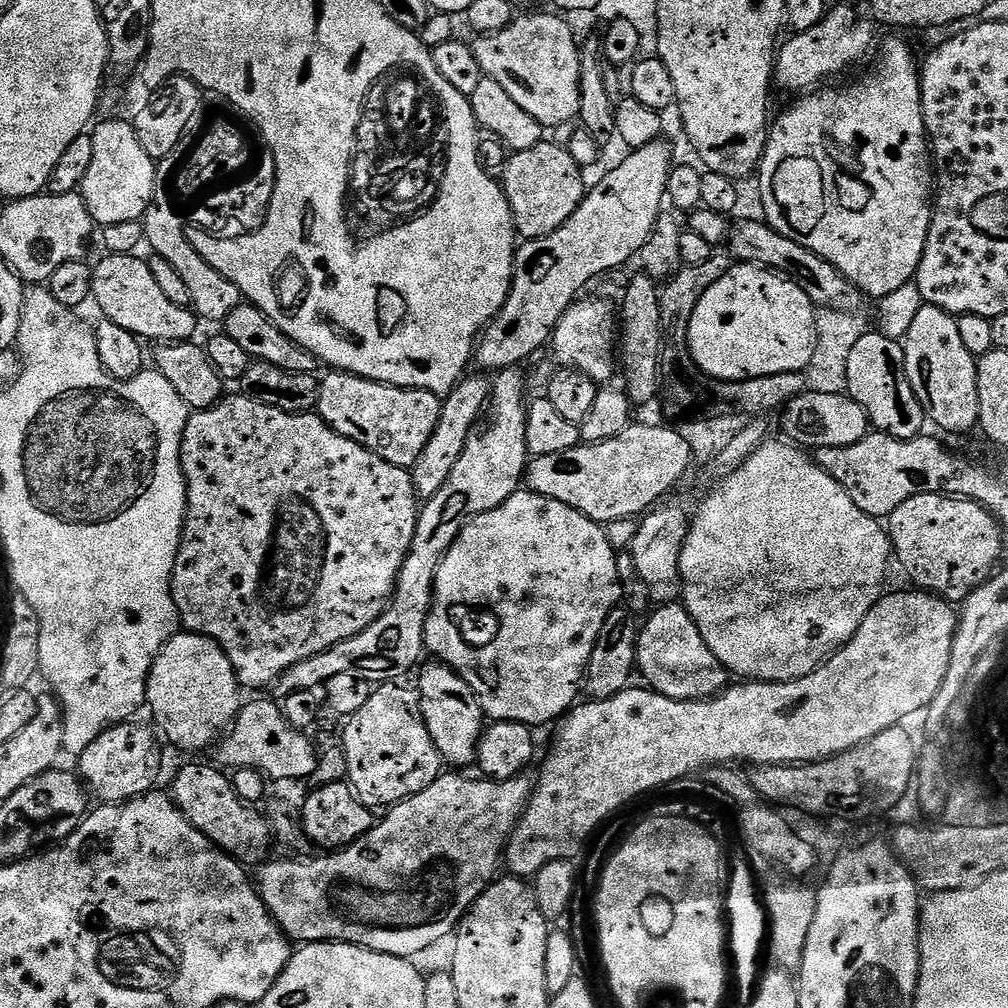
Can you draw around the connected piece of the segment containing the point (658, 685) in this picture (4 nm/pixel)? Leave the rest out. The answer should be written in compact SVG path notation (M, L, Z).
M683 603L662 604L655 611L645 624L643 621L636 638L636 666L639 675L644 675L643 683L660 696L675 700L708 700L729 687L728 669L714 658L714 650L706 646Z

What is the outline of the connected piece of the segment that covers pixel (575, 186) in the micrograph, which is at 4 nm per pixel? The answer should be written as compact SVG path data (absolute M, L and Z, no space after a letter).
M551 142L513 152L502 169L502 187L510 202L517 233L524 240L537 240L554 234L578 210L586 195L585 173L570 158L567 147Z

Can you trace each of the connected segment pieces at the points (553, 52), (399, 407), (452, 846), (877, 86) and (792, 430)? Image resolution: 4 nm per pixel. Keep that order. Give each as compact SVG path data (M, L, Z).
M536 12L533 16L517 15L506 30L498 30L489 36L480 36L472 44L474 54L478 58L478 66L482 66L485 76L494 78L505 90L510 98L526 110L545 129L551 130L560 123L575 121L580 114L580 48L572 28L565 17L560 14L551 16L548 12Z
M335 370L327 373L328 377L320 380L320 402L318 414L332 429L354 442L358 442L366 450L378 454L386 462L399 468L411 470L418 462L422 450L426 450L426 442L430 442L430 434L440 421L441 397L434 392L421 388L395 388L389 384L379 384L349 372Z
M442 774L426 790L406 798L401 804L394 804L387 809L384 821L373 823L372 829L362 838L358 838L354 843L349 844L343 850L332 850L327 854L318 854L313 858L288 858L290 860L269 859L259 865L260 880L258 876L258 887L260 897L265 906L270 910L270 914L278 922L278 926L284 931L284 935L292 942L303 942L304 944L319 944L322 940L335 940L341 944L357 944L363 948L369 948L382 954L391 956L403 956L405 958L416 958L419 952L424 952L427 948L435 946L439 940L444 940L453 935L459 929L461 920L467 917L476 899L488 889L488 885L497 879L499 868L502 868L502 861L506 856L508 841L511 840L516 826L523 816L525 808L528 807L529 800L532 799L533 781L527 780L527 775L521 774L514 780L471 780L468 774L452 774L448 776Z
M888 40L884 45L881 43L880 57L876 60L876 76L864 76L861 80L856 80L853 84L848 84L845 88L828 88L832 86L824 86L819 90L813 90L807 94L801 95L797 104L792 104L780 117L773 119L770 124L768 134L768 145L764 148L764 157L760 160L758 169L758 181L761 188L761 202L765 206L765 214L763 219L772 227L775 232L782 234L786 238L790 238L794 242L798 242L798 246L806 246L806 250L810 250L814 254L818 254L818 258L822 258L826 262L830 262L830 266L834 266L837 270L847 278L852 285L865 297L873 296L879 298L886 294L894 294L894 290L898 290L898 286L906 286L913 283L918 266L922 262L922 254L926 246L926 238L930 230L930 222L932 221L932 206L934 203L934 164L930 159L930 145L928 142L928 132L924 128L924 115L922 114L922 102L920 101L920 73L918 71L918 60L912 57L912 48L904 40Z
M805 391L783 406L783 414L780 424L789 436L785 437L793 445L805 450L854 446L854 442L862 442L862 438L866 438L870 431L866 410L862 410L862 406L858 406L858 402L845 393L818 394Z

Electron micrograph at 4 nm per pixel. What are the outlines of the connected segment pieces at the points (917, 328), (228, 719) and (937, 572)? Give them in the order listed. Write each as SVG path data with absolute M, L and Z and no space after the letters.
M925 304L918 310L902 343L906 378L910 378L910 386L914 386L914 394L924 407L925 417L944 432L975 429L980 422L977 357L972 356L962 343L956 317L932 304Z
M184 630L166 642L158 654L148 675L146 704L149 709L152 707L155 727L167 743L169 740L184 752L200 752L203 748L211 749L221 733L236 719L236 713L242 707L240 692L242 685L234 666L218 642Z
M938 492L918 494L902 502L902 506L898 506L898 510L887 517L886 531L892 541L895 559L898 564L900 560L901 566L908 571L909 578L916 583L913 585L949 602L963 602L975 588L996 572L1001 563L1000 555L1004 552L1005 533L995 516L991 516L978 502L941 496Z

